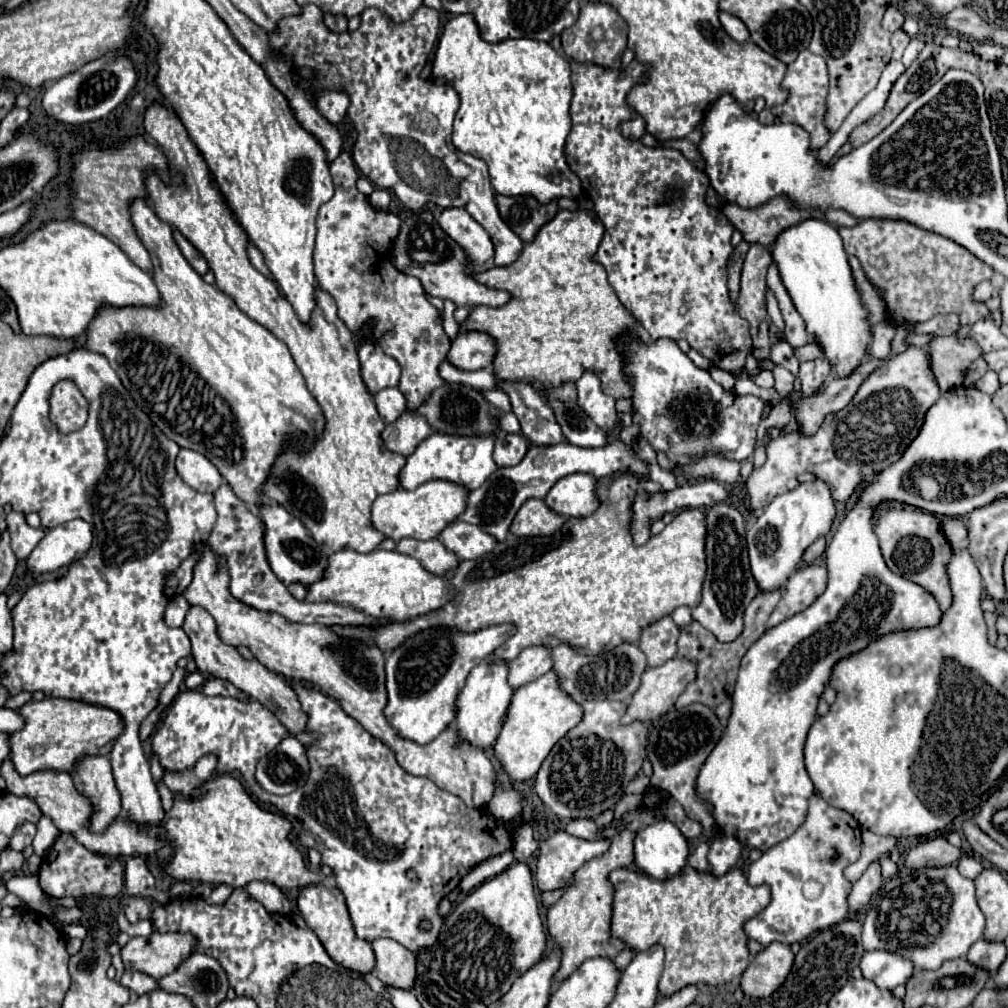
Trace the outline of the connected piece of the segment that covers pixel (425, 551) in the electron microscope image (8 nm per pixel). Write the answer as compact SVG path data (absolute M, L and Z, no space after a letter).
M401 539L397 543L397 551L417 557L427 571L437 575L447 575L457 569L459 559L453 551L445 549L445 545L439 539L419 541L419 539Z

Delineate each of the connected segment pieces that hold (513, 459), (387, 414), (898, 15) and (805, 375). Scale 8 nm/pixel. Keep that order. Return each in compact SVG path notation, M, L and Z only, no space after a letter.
M501 431L495 443L495 451L493 451L493 459L499 467L509 467L509 465L517 465L525 453L529 449L527 439L521 433L505 433Z
M397 387L381 389L379 393L375 393L375 405L381 419L385 423L393 423L405 411L405 397Z
M889 7L887 13L885 13L885 17L883 17L883 27L887 31L897 31L897 29L903 27L903 21L905 21L905 15L899 9Z
M823 359L801 363L799 375L797 375L801 381L801 393L813 395L821 387L821 383L827 379L827 375L829 375L829 365Z

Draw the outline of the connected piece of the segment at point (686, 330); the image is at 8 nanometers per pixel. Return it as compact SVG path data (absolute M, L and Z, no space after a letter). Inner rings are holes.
M569 59L569 65L571 65L571 81L573 81L573 89L575 89L575 95L573 95L573 101L571 101L571 119L573 119L573 127L571 127L571 133L567 137L567 143L565 143L565 157L567 157L567 163L569 167L581 177L585 179L587 183L587 193L593 193L595 199L593 199L593 205L595 205L595 213L597 217L603 221L605 225L605 237L599 245L599 251L595 255L595 261L599 261L605 269L607 269L607 275L609 275L609 283L613 287L613 291L617 293L619 301L631 311L631 315L635 319L641 321L643 329L647 329L649 337L651 339L659 339L659 337L665 337L665 339L673 339L673 341L679 341L679 339L687 339L687 343L691 345L691 349L699 351L703 357L709 357L713 361L715 367L723 369L723 371L729 371L729 373L737 373L745 367L745 359L747 355L751 353L751 335L749 335L749 323L745 319L739 317L739 313L735 311L735 305L731 305L731 297L729 297L729 287L727 287L727 259L733 251L733 245L731 245L731 235L735 231L735 227L731 225L731 221L723 215L723 211L719 207L711 207L707 205L705 201L705 193L707 193L707 187L709 187L709 177L699 171L689 159L683 157L681 151L675 151L675 149L651 149L651 147L645 147L643 143L637 143L637 141L631 141L631 139L625 139L621 135L621 123L637 117L637 111L627 103L627 95L629 91L639 85L639 83L645 83L647 81L647 67L633 59L627 67L623 69L605 69L601 65L595 65L595 63L575 63L573 59ZM669 189L675 189L679 193L677 199L671 199L669 195Z

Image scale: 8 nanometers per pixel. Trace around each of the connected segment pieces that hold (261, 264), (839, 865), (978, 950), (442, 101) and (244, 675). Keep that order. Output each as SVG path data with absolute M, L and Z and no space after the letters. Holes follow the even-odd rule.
M249 241L249 245L247 245L247 257L249 257L249 261L251 261L251 265L261 273L261 275L265 275L265 277L269 277L271 281L275 281L273 277L271 277L271 273L269 273L269 269L267 269L267 265L265 265L265 261L263 261L263 255L261 255L261 251Z
M813 795L809 799L805 823L791 837L767 849L749 865L749 883L767 883L771 887L771 903L765 911L747 921L747 935L763 947L773 941L791 945L805 941L811 933L843 921L847 917L847 893L851 889L851 883L843 877L843 869L859 859L859 851L861 828L857 821L847 811L829 805L819 795ZM811 879L823 885L821 895L815 899L807 899L803 895L803 885Z
M979 939L967 953L967 959L977 965L977 967L983 967L983 969L989 969L989 971L997 971L1001 967L1001 963L1005 961L1007 957L1007 947L1003 943L997 943L997 941L985 941L985 939Z
M305 5L303 13L297 17L285 17L279 23L275 33L269 33L271 47L277 53L287 53L295 57L297 71L301 67L311 67L317 71L315 87L327 89L345 89L351 97L349 119L357 129L357 141L353 147L353 161L363 177L367 177L373 185L381 189L393 191L399 201L409 211L421 211L427 203L435 203L439 207L463 207L471 213L475 221L483 225L483 229L491 235L495 245L495 265L505 267L511 265L523 249L523 241L503 223L499 217L493 191L489 185L489 173L485 161L471 153L459 151L451 143L453 117L455 109L459 109L459 95L449 85L435 85L431 81L423 81L419 77L421 69L427 63L427 55L433 51L435 39L439 35L439 11L421 7L409 21L393 23L377 9L363 11L363 23L353 33L333 33L323 25L323 13L315 5Z
M191 607L187 617L185 617L185 623L183 623L183 629L185 633L189 635L191 647L193 647L193 659L199 667L201 673L209 673L213 677L219 677L219 679L225 679L225 681L231 681L237 689L249 693L251 697L255 697L257 701L261 701L263 705L267 705L271 711L275 711L275 715L281 719L281 723L293 733L299 737L301 743L307 743L309 737L305 733L305 727L307 727L307 715L301 711L299 707L299 701L297 701L297 695L293 693L293 689L287 685L287 681L265 669L257 659L243 659L235 647L223 643L217 635L217 629L215 629L215 621L213 617L203 609L203 607Z

